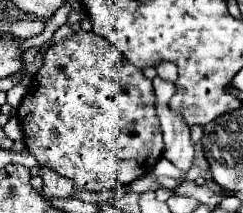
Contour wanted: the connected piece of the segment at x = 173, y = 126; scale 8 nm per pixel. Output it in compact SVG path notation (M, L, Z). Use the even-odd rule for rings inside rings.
M154 79L154 89L156 89L156 113L162 123L162 133L164 133L164 153L162 157L168 159L172 165L176 165L182 171L188 171L192 167L194 159L194 145L190 141L190 129L178 115L170 113L168 101L174 95L176 87L174 83Z

